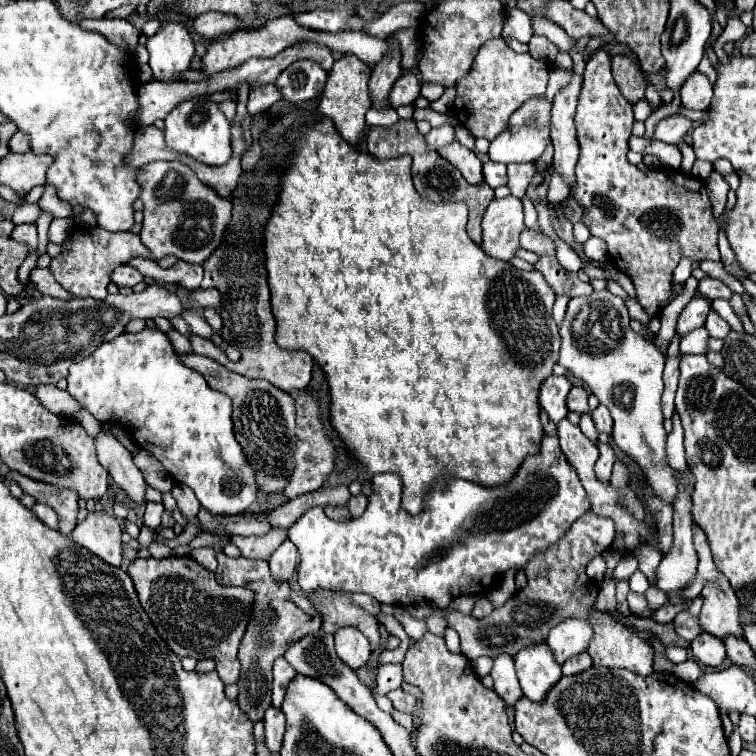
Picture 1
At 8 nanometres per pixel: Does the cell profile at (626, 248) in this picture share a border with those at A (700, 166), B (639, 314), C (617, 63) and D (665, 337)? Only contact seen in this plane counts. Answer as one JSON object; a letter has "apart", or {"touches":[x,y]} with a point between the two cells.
{"A":{"touches":[697,177]},"B":{"touches":[643,308]},"C":{"touches":[617,85]},"D":{"touches":[664,306]}}

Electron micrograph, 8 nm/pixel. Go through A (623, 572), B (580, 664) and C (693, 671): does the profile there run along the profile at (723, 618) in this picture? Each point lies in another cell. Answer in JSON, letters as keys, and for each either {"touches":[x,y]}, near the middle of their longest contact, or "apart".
{"A":"apart","B":"apart","C":"apart"}

